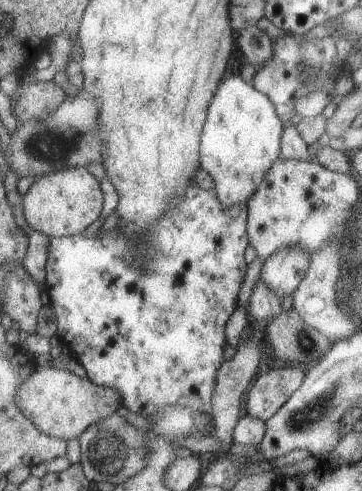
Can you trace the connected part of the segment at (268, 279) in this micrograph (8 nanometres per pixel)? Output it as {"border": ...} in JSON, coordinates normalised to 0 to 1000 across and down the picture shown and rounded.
{"border":[[[782,503],[738,523],[718,568],[771,609],[807,601],[837,564],[848,560],[859,519],[837,503]]]}

